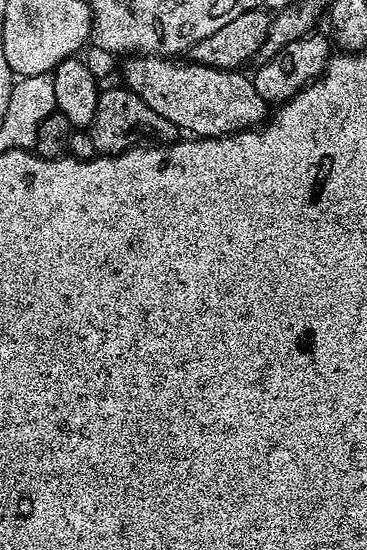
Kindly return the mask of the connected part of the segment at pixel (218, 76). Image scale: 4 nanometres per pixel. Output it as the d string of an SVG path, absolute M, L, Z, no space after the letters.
M131 55L123 65L122 84L137 94L138 97L161 119L169 119L176 130L187 135L201 137L227 137L230 133L242 133L244 129L262 126L269 117L269 103L257 95L257 87L246 72L233 69L217 69L208 65L196 65L183 59L168 59L158 55Z

